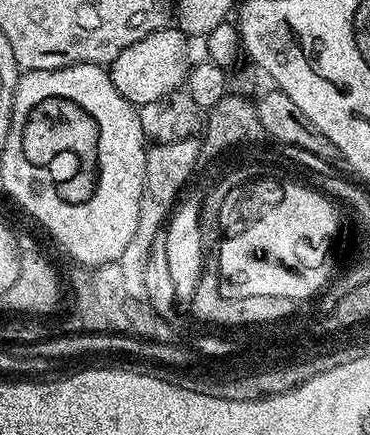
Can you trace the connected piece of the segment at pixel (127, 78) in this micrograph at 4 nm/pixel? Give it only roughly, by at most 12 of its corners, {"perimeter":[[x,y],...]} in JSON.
{"perimeter":[[153,31],[109,64],[135,105],[179,90],[192,67],[187,37]]}

